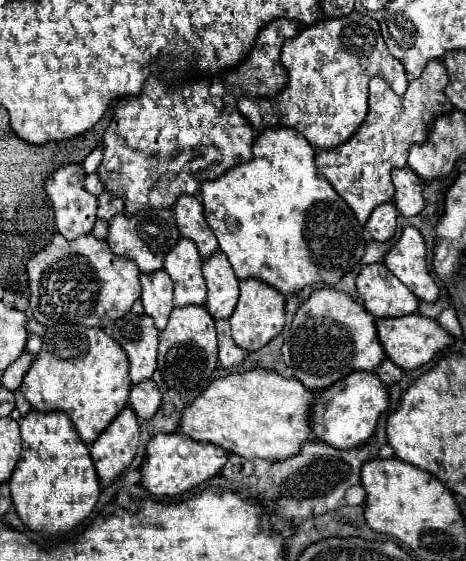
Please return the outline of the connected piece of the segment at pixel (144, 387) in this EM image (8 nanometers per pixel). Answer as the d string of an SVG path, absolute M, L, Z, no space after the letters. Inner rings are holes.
M147 379L131 389L129 407L139 419L151 419L161 405L161 391L157 389L153 379Z

